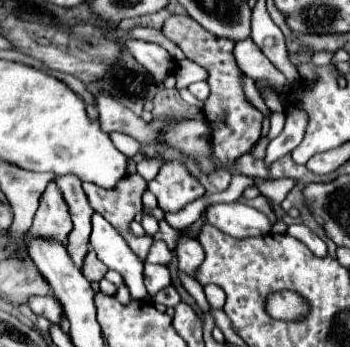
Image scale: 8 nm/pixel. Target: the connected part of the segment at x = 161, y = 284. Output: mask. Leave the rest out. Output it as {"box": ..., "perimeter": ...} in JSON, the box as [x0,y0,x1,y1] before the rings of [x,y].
{"box":[144,263,172,295],"perimeter":[[[146,263],[144,265],[144,283],[146,283],[146,289],[150,295],[158,293],[160,289],[168,287],[172,283],[172,275],[170,275],[170,269],[166,265],[150,265]]]}

